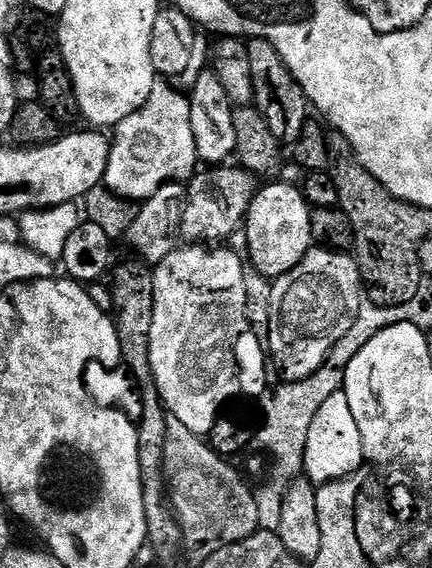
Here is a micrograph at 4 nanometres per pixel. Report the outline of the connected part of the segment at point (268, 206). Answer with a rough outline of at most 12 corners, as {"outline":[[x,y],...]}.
{"outline":[[261,186],[246,228],[268,281],[313,250],[303,190]]}

